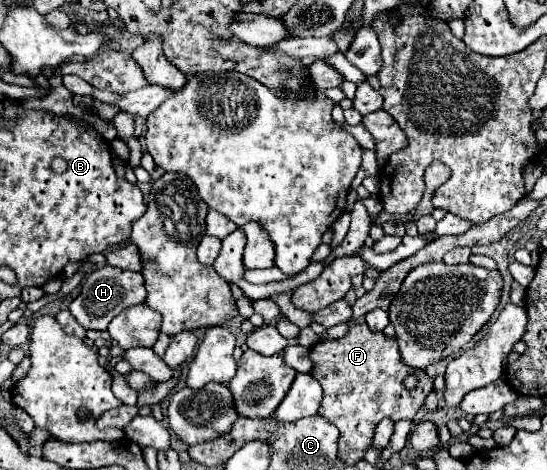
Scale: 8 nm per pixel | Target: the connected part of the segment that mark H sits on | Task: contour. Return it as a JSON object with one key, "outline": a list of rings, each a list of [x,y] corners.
{"outline":[[[105,265],[105,267],[99,267],[87,275],[87,279],[81,285],[81,293],[77,295],[77,299],[71,301],[69,311],[79,321],[79,325],[83,325],[85,329],[103,331],[113,321],[113,317],[117,317],[125,307],[143,303],[145,297],[147,297],[147,291],[145,291],[145,283],[143,283],[141,273]]]}

